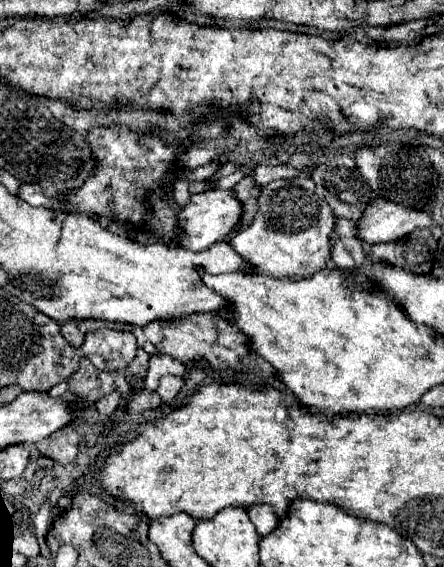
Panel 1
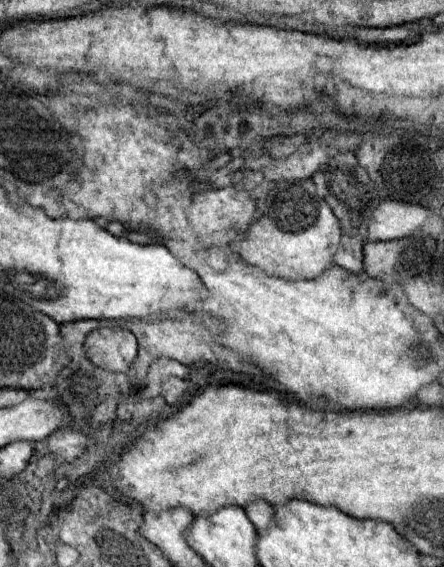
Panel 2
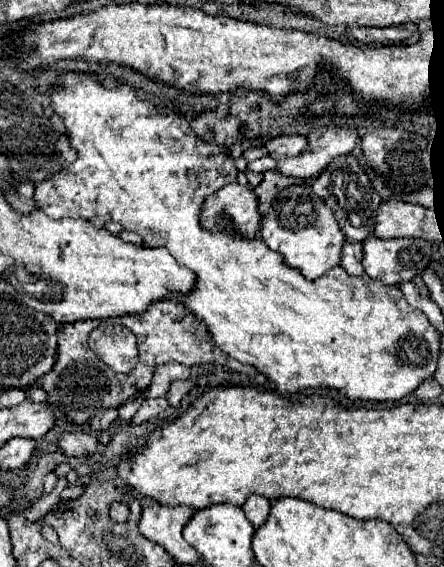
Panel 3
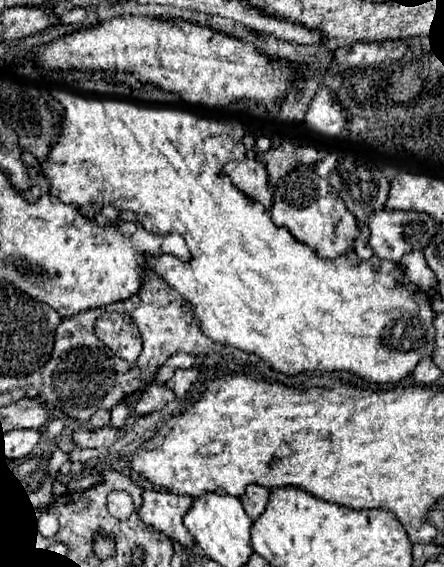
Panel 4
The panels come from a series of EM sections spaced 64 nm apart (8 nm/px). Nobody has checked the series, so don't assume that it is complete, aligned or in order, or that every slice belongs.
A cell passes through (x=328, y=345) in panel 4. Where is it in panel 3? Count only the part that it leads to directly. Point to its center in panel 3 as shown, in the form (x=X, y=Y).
(x=139, y=166)

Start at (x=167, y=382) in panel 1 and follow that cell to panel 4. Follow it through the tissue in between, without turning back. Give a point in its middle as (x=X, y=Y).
(x=183, y=379)

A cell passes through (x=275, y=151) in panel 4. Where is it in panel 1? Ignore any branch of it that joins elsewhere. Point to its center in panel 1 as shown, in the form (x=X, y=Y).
(x=247, y=191)

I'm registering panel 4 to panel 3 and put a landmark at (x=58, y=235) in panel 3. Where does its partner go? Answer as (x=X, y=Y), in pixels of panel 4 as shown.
(x=61, y=217)

